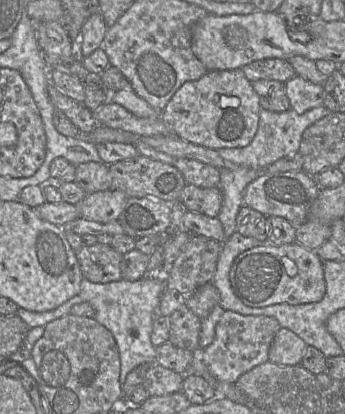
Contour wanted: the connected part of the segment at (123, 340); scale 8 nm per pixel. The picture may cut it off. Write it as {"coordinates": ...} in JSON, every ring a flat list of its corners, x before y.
{"coordinates":[[145,276,136,281,121,279,109,283,93,283,83,277,80,292,58,308,46,312,33,312,23,308,17,315,30,328,26,336,28,346,33,346,43,335,44,326,49,322,70,314,75,304,88,302,95,310,94,319,107,328,113,335,120,356,120,384,124,384,127,375,137,366,156,362,156,347,151,342,153,322,159,314,159,303,165,290,164,276]]}

